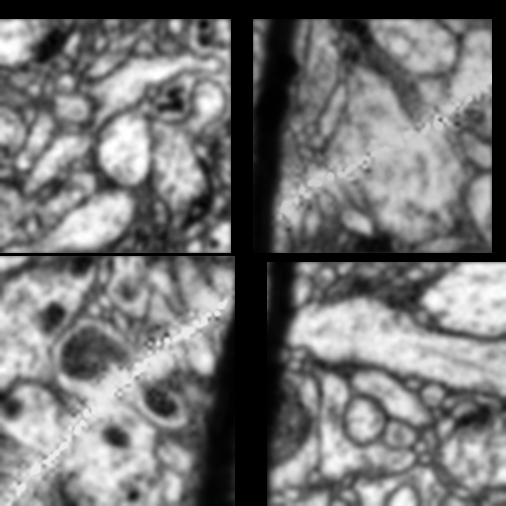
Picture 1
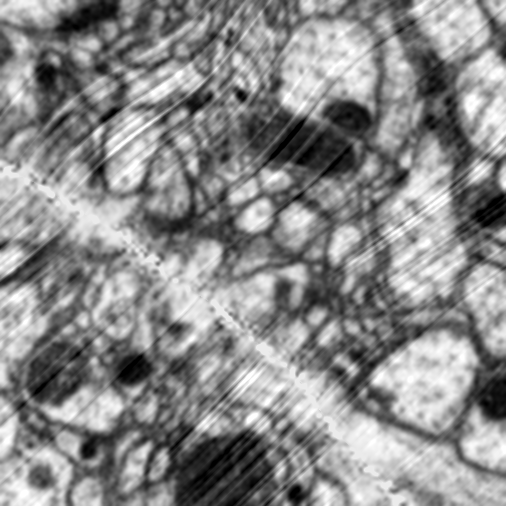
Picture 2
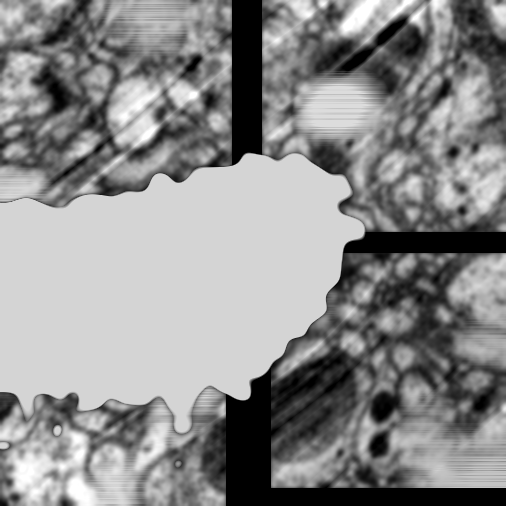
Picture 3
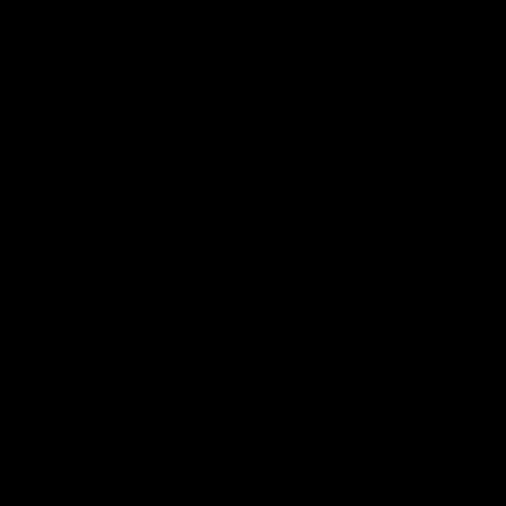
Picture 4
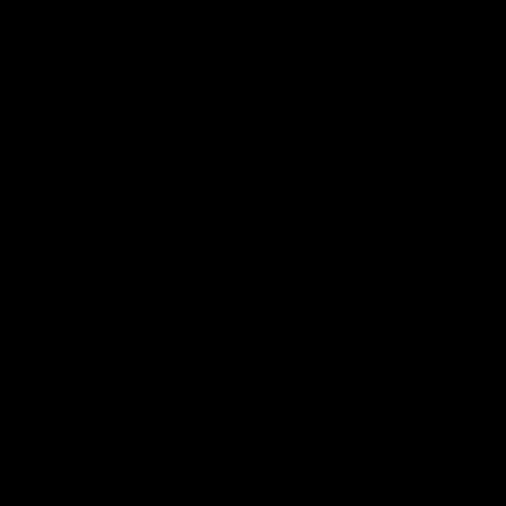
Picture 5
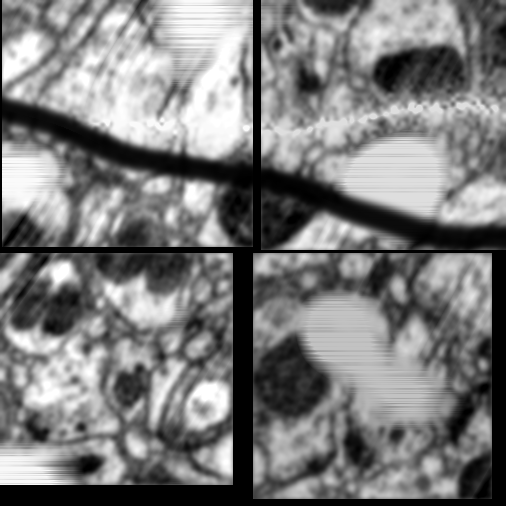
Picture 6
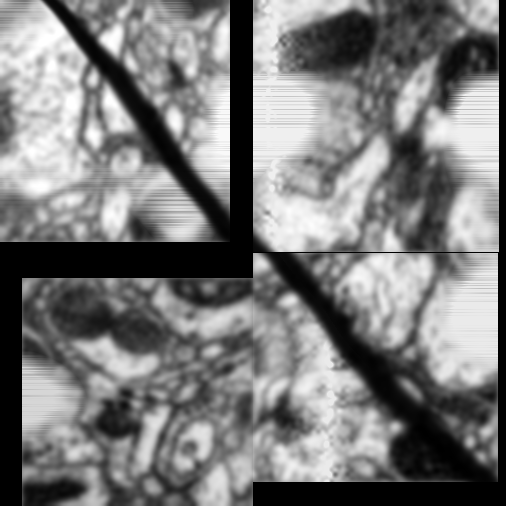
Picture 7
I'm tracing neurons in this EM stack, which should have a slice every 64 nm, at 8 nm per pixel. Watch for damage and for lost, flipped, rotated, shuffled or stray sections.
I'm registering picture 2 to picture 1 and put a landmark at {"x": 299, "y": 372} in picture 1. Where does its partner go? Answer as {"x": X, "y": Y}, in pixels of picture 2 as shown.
{"x": 276, "y": 446}

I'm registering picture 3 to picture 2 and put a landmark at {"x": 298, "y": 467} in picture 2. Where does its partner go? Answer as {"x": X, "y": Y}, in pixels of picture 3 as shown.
{"x": 386, "y": 376}

